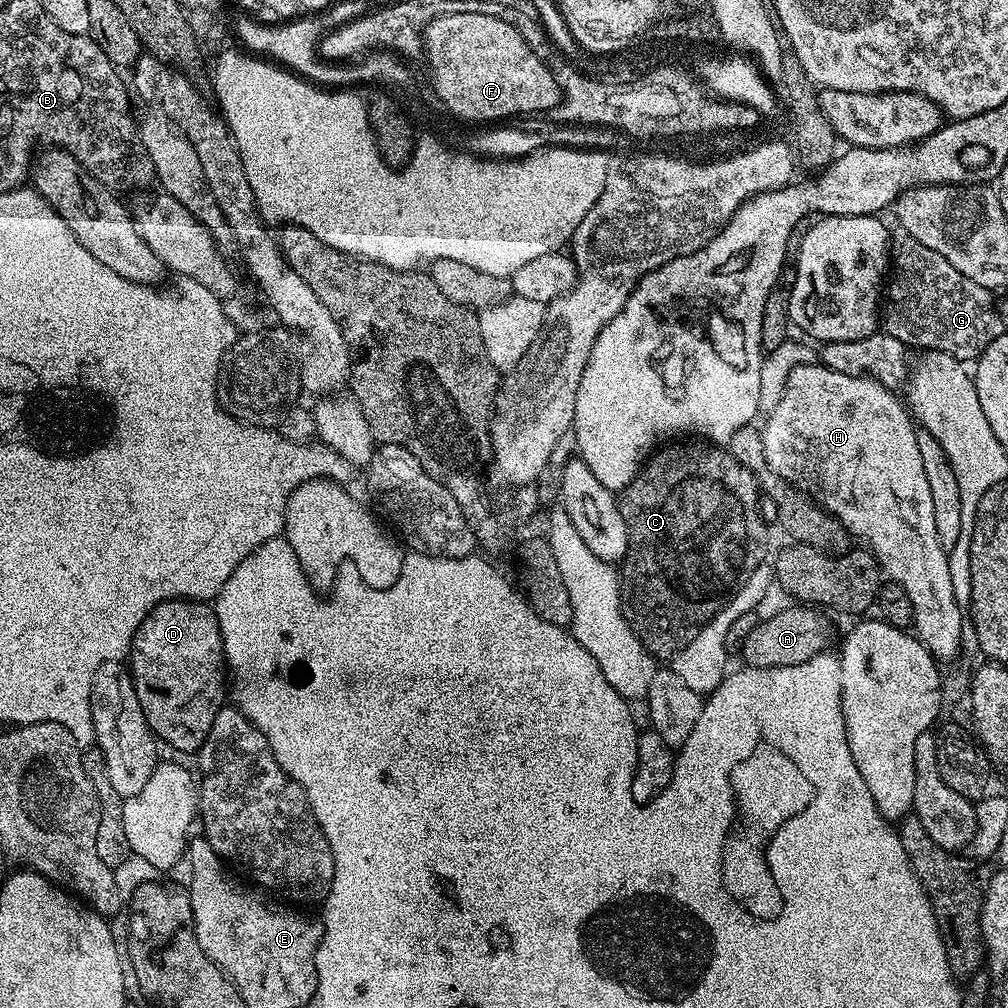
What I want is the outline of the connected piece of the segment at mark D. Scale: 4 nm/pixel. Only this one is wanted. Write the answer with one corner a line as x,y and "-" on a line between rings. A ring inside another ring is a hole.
163,600
155,610
142,622
142,626
138,626
138,630
132,639
130,649
130,671
132,681
136,687
138,694
138,702
142,706
144,716
148,719
148,724
152,728
152,733
156,735
157,741
169,744
176,752
192,752
199,753
201,746
206,742
206,738
210,734
210,726
214,726
214,714
218,714
218,710
225,703
224,700
224,684
226,688
226,661
224,659
224,639
220,633
218,626
218,618
215,611
207,603
199,600

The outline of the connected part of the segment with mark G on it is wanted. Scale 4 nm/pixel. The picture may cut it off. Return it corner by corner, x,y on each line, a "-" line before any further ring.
911,238
905,241
894,252
894,267
882,304
883,331
912,350
920,348
950,354
962,362
975,361
994,338
1006,332
1006,321
994,307
994,300
992,304
993,293
954,270
938,250

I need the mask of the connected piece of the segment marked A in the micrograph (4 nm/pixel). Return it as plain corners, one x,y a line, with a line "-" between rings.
812,606
784,608
773,616
764,616
747,635
742,649
743,663
750,668
781,668
806,662
821,655
832,640
832,624
823,611

